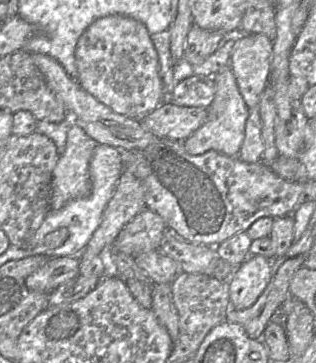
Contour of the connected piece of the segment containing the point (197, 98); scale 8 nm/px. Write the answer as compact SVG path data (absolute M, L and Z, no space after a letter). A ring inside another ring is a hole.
M192 75L179 82L170 93L171 102L178 106L208 108L216 92L212 77Z

